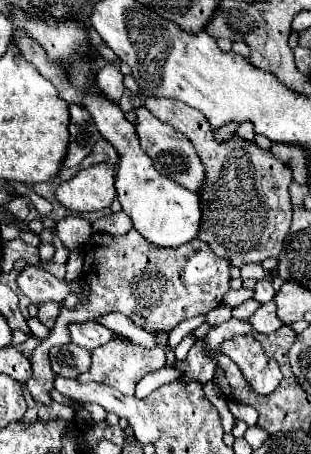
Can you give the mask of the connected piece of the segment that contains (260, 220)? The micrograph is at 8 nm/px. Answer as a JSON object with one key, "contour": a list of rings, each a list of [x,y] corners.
{"contour":[[[149,97],[145,107],[163,123],[169,123],[175,131],[183,133],[201,157],[205,185],[197,191],[203,205],[199,239],[207,243],[215,255],[227,259],[237,269],[247,263],[263,263],[269,257],[277,257],[291,225],[291,201],[287,193],[291,171],[279,163],[271,151],[263,151],[237,135],[229,143],[217,143],[207,119],[181,101]]]}

